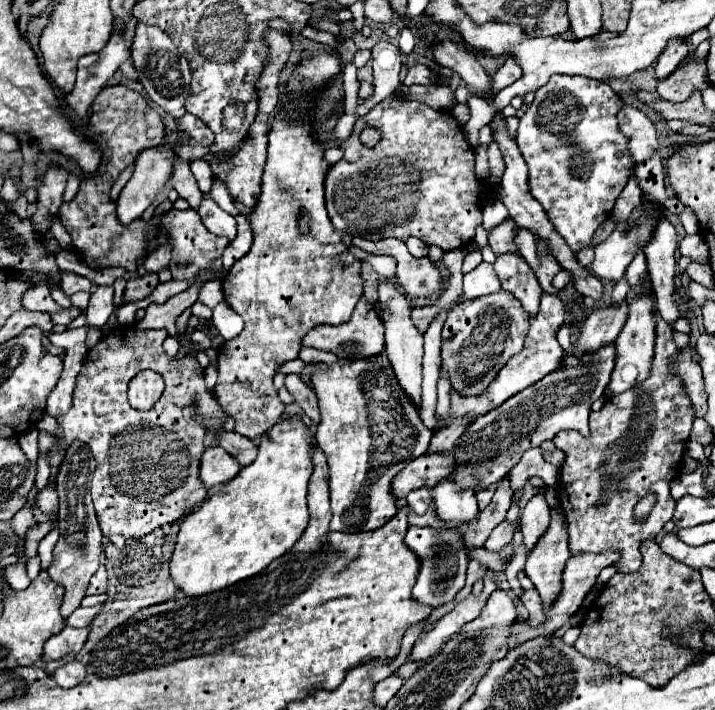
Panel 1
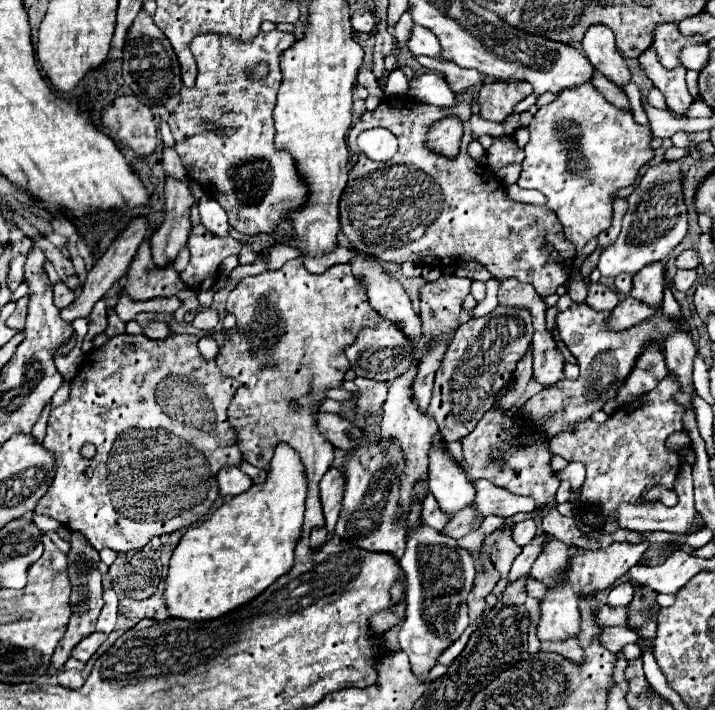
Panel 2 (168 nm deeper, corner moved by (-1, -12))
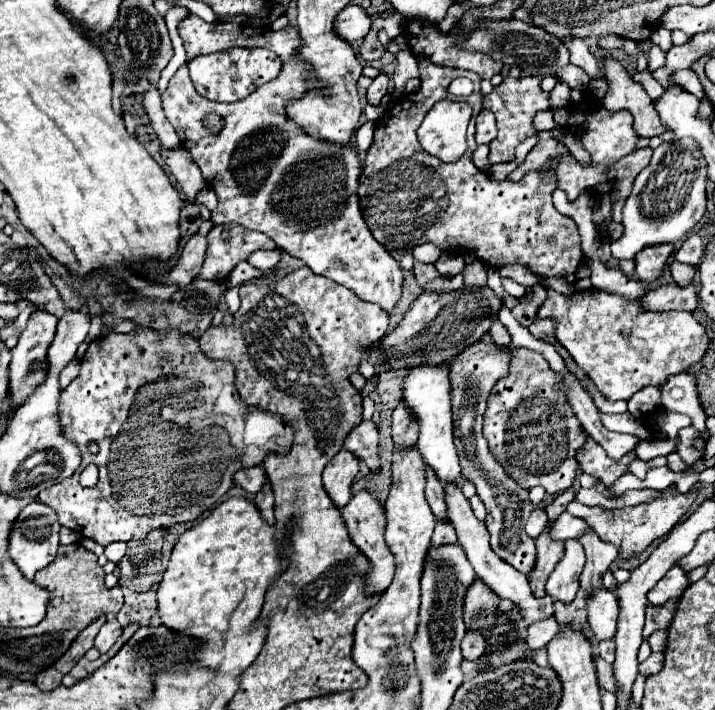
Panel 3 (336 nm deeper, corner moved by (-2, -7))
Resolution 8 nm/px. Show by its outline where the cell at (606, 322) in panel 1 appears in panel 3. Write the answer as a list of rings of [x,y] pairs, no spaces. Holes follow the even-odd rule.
[[[661,285],[657,289],[647,291],[641,297],[641,305],[645,311],[693,311],[697,307],[697,293],[693,285]]]

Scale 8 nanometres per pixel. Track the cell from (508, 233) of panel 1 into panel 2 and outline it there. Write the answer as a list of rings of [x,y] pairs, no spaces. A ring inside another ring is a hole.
[[[472,86],[456,96],[454,108],[422,104],[408,96],[384,98],[376,110],[366,112],[354,124],[348,138],[382,126],[398,138],[400,146],[386,162],[360,156],[354,164],[340,198],[342,232],[354,250],[384,262],[456,268],[460,262],[476,260],[498,280],[516,278],[532,284],[540,296],[556,294],[556,288],[568,280],[568,266],[576,258],[574,246],[566,240],[562,224],[558,224],[550,208],[510,200],[498,178],[490,176],[490,170],[482,172],[480,164],[470,158],[466,152],[474,140],[468,126],[470,98]],[[448,114],[458,114],[466,126],[460,154],[454,160],[438,156],[424,146],[432,122]],[[550,248],[558,250],[560,260],[550,256]]]

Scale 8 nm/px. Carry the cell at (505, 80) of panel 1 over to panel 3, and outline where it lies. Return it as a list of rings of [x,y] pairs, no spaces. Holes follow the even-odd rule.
[[[507,77],[501,85],[497,85],[489,95],[483,99],[483,107],[495,113],[497,119],[497,137],[489,143],[489,161],[491,163],[503,163],[503,161],[515,161],[515,147],[523,143],[527,137],[533,137],[537,131],[533,129],[533,115],[535,111],[549,109],[549,95],[541,91],[539,77]]]

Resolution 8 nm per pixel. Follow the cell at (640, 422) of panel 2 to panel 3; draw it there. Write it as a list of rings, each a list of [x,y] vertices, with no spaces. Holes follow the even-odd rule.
[[[585,433],[585,443],[581,449],[577,449],[575,459],[581,465],[583,473],[601,479],[605,485],[613,485],[621,475],[629,471],[629,463],[637,459],[637,453],[629,451],[619,461],[615,461],[603,451],[603,447],[599,447],[599,443],[591,435]]]

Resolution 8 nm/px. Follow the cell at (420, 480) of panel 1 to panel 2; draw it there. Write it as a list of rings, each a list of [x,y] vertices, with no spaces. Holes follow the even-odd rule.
[[[512,378],[508,384],[498,392],[494,406],[482,416],[476,430],[462,440],[464,450],[464,472],[468,480],[486,478],[498,488],[504,488],[512,494],[520,496],[532,496],[536,500],[538,508],[550,508],[556,506],[556,490],[560,486],[560,478],[556,478],[556,472],[550,468],[550,462],[554,454],[548,448],[548,438],[536,434],[528,422],[518,416],[516,412],[508,412],[498,404],[498,398],[506,394],[506,390],[512,386]]]

